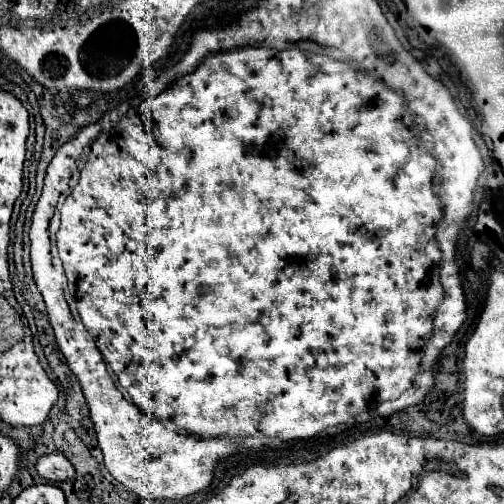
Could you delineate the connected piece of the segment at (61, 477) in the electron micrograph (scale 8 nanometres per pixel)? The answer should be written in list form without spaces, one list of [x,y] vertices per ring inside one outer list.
[[[61,453],[43,455],[37,463],[37,473],[51,483],[63,483],[75,479],[75,467]]]

